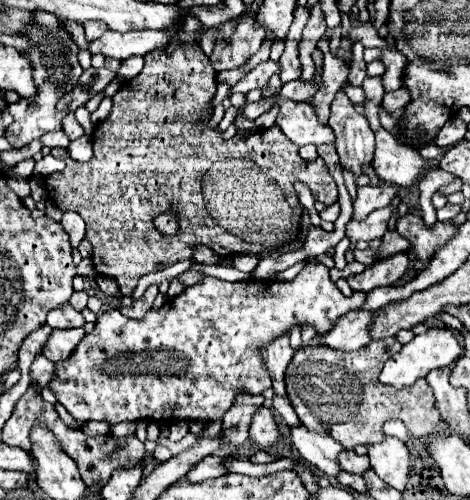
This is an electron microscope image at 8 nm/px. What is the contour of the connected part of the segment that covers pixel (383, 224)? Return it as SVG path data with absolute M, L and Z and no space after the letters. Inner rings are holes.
M386 206L386 208L374 210L364 220L350 220L346 224L346 236L350 238L352 244L356 244L358 240L370 242L374 238L380 238L386 232L388 220L392 218L392 214L394 214L394 208Z

